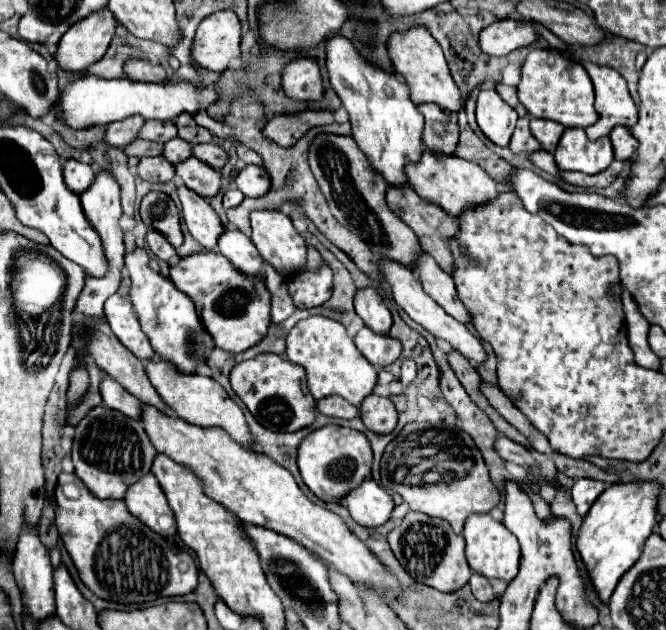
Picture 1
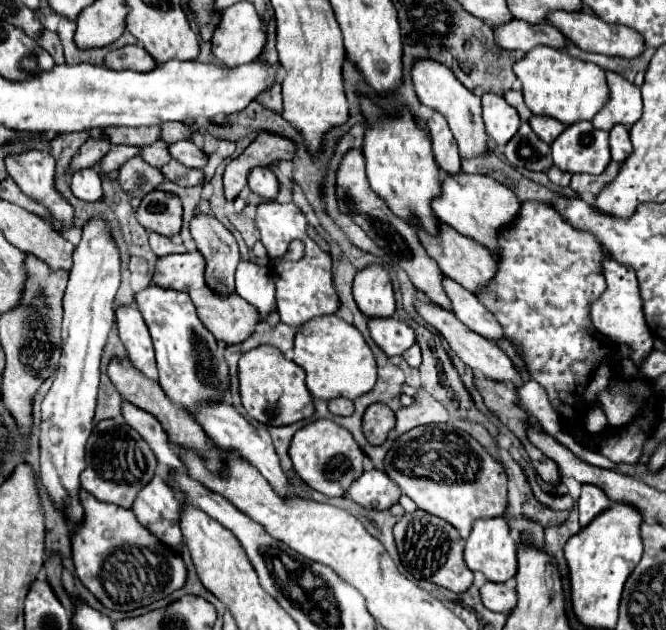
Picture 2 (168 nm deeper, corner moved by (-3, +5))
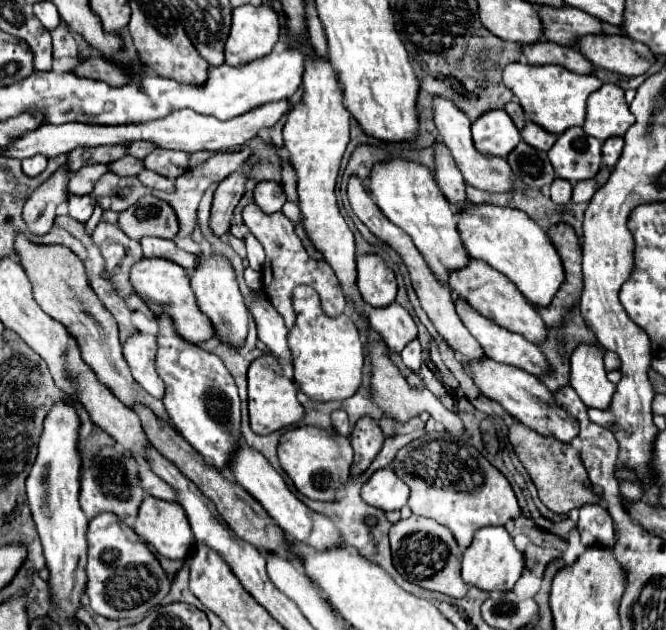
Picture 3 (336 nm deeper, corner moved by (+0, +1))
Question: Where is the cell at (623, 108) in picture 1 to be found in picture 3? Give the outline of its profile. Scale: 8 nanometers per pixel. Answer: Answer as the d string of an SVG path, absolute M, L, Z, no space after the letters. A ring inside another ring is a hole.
M606 83L588 97L588 111L582 129L600 141L614 135L624 135L634 123L634 115L624 99L624 89Z

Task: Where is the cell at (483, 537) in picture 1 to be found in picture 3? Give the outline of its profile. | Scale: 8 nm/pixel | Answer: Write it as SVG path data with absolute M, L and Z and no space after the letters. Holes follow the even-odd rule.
M482 527L474 533L470 547L462 557L462 579L482 591L510 591L524 569L524 555L514 547L504 527Z

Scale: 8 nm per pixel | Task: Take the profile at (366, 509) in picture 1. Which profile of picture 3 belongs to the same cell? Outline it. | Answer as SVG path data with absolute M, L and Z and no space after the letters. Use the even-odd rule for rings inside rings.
M390 467L378 469L362 485L362 491L360 491L362 499L368 505L374 505L382 511L402 509L408 501L408 493L410 493L410 489L406 487L406 483L402 483L402 479L398 479Z

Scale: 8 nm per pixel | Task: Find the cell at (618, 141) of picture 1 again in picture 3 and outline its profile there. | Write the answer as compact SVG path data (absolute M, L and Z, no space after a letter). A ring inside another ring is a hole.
M610 137L604 141L604 147L602 147L602 159L604 159L604 165L614 169L614 165L618 163L620 155L622 155L622 147L624 147L624 139L622 137Z

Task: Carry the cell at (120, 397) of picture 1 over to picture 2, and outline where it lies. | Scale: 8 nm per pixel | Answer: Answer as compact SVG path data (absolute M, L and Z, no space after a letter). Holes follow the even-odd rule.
M125 401L123 403L123 417L149 443L149 447L155 453L159 463L163 463L163 465L167 465L169 469L175 469L175 471L185 471L185 465L181 463L177 451L173 451L169 447L167 435L153 415L149 415L147 411Z

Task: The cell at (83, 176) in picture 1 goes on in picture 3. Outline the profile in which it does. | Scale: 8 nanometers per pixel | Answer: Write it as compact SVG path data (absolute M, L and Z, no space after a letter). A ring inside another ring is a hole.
M68 195L70 215L78 221L88 221L94 211L94 197L92 195Z

